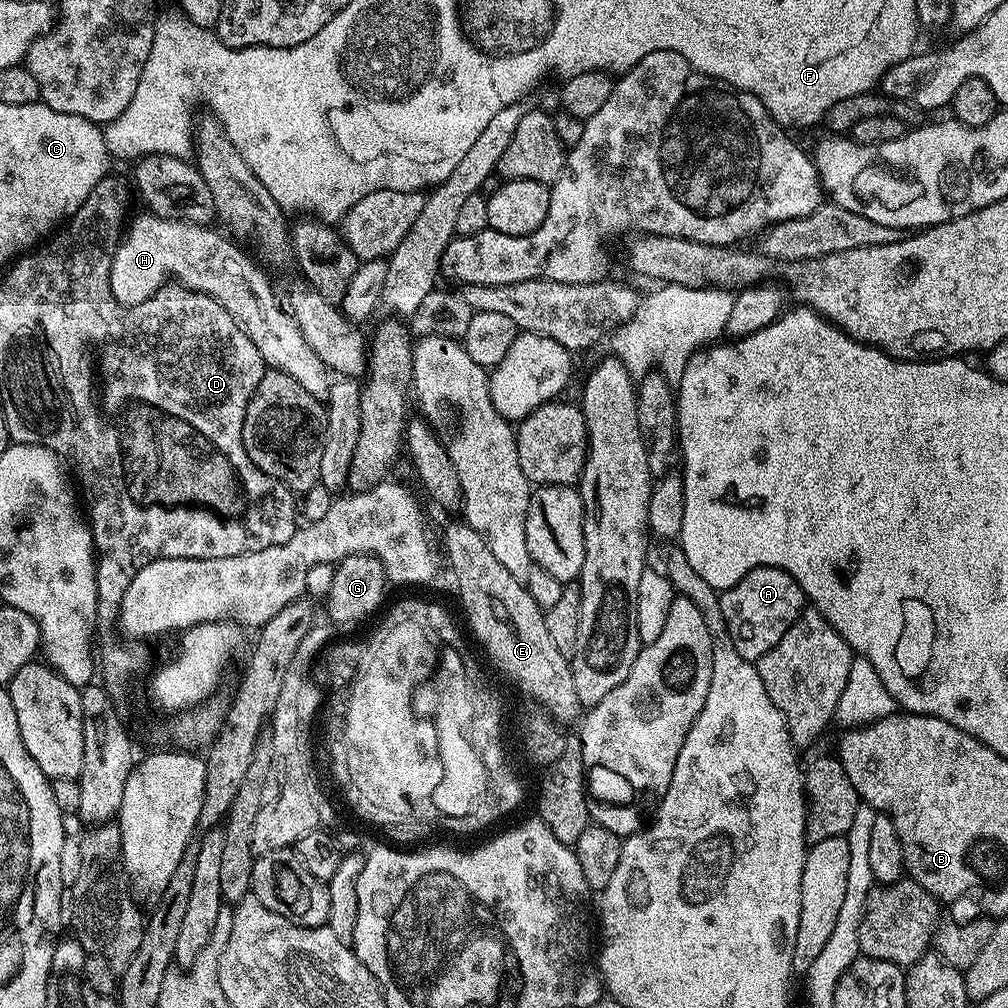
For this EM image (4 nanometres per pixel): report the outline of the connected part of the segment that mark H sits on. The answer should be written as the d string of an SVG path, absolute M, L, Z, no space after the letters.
M144 214L144 217L136 225L127 229L126 235L121 239L120 245L116 247L116 254L112 259L110 268L110 288L112 296L118 303L125 306L141 304L144 300L149 300L159 288L165 287L167 276L177 276L180 280L185 280L185 285L193 289L205 292L210 298L217 302L240 323L240 328L254 346L258 346L258 354L262 354L265 365L269 369L290 374L314 398L322 402L328 399L328 389L330 387L330 370L320 358L316 351L306 342L298 322L288 311L287 307L276 297L276 292L272 289L272 284L268 281L268 276L251 260L244 256L244 252L236 244L231 244L224 236L219 236L215 232L215 227L203 226L201 224L187 224L185 220L167 220L164 216L153 216Z

